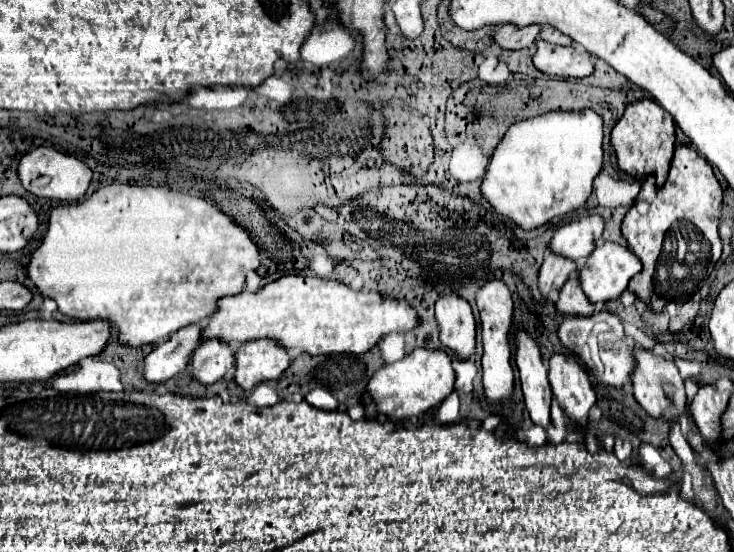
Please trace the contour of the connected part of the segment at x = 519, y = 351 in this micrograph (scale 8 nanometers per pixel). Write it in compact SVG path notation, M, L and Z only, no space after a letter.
M518 328L514 334L516 352L514 362L520 374L520 384L526 400L526 408L534 424L542 424L544 428L550 426L550 382L548 382L548 368L542 358L542 352L536 340L530 336L526 328Z

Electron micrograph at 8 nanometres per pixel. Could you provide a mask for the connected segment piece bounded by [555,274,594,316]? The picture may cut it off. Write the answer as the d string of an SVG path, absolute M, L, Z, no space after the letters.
M576 274L570 276L570 280L560 289L555 306L557 312L561 314L588 316L594 312L594 304L588 302L588 298L582 294Z

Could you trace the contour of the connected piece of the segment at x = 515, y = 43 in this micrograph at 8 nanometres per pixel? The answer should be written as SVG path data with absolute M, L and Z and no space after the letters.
M504 24L504 26L498 28L494 40L502 48L520 50L520 48L534 46L534 42L538 38L538 32L540 32L540 26L536 26L536 24L524 26L524 28L518 28L518 26L512 26L512 24Z

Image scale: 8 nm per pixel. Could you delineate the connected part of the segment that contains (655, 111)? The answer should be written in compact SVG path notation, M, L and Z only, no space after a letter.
M642 98L634 104L626 106L624 116L612 130L612 146L618 156L618 166L630 176L656 176L658 186L666 182L668 168L674 156L674 118L654 100Z

